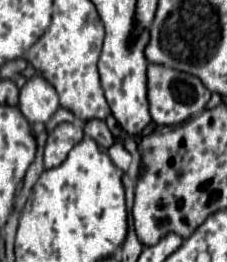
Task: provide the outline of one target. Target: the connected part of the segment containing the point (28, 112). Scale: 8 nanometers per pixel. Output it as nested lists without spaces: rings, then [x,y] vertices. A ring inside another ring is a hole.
[[[32,76],[20,88],[20,110],[30,124],[46,124],[60,108],[56,88],[42,76]]]

